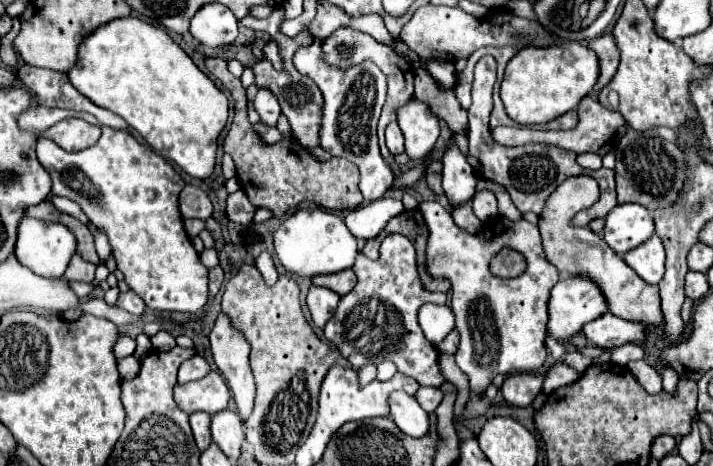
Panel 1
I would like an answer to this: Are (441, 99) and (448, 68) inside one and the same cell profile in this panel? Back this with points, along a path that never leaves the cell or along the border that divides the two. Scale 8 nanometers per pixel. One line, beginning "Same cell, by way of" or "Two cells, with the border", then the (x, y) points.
Two cells, with the border (423, 65), (425, 69), (427, 69), (427, 71), (445, 89), (453, 88)

